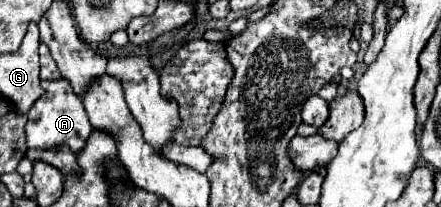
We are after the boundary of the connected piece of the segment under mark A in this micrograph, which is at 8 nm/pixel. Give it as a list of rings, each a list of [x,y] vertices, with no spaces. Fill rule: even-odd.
[[[65,79],[41,81],[41,87],[45,89],[45,93],[37,99],[37,103],[33,103],[33,107],[27,113],[27,117],[29,117],[29,121],[25,125],[27,147],[35,147],[35,149],[49,147],[51,149],[57,145],[69,145],[73,151],[79,151],[81,145],[85,143],[85,139],[89,137],[89,133],[93,131],[93,127],[89,125],[89,119],[85,115],[85,109],[81,105],[81,99],[75,95],[73,87]]]

